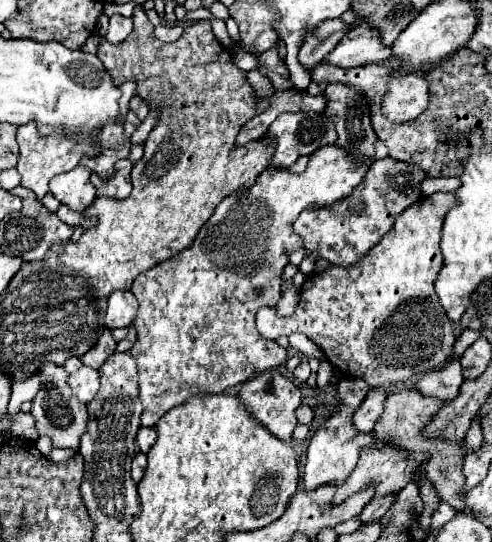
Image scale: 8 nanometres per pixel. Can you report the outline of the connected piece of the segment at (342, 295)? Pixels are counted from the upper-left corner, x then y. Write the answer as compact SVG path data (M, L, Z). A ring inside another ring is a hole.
M434 193L420 199L410 209L398 213L392 231L388 231L356 265L330 265L322 273L308 275L300 287L300 303L292 315L282 317L274 307L262 307L256 313L256 327L262 337L278 339L282 335L304 333L312 339L342 377L364 379L370 387L390 387L410 383L414 377L442 365L454 347L452 321L438 303L434 281L444 265L440 251L440 233L446 211L454 205L454 195Z

